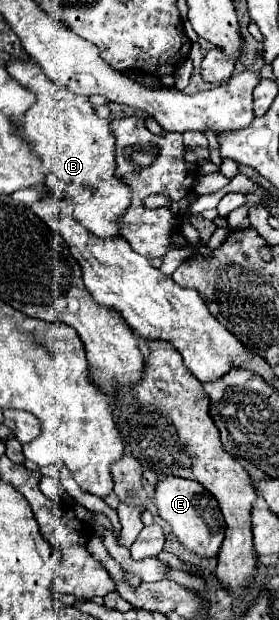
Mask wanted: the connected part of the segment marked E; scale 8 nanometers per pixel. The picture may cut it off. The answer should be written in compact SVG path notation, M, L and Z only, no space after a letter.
M165 477L155 483L155 505L159 517L171 525L171 531L181 545L203 557L217 557L225 537L225 521L217 501L201 483L181 477Z

